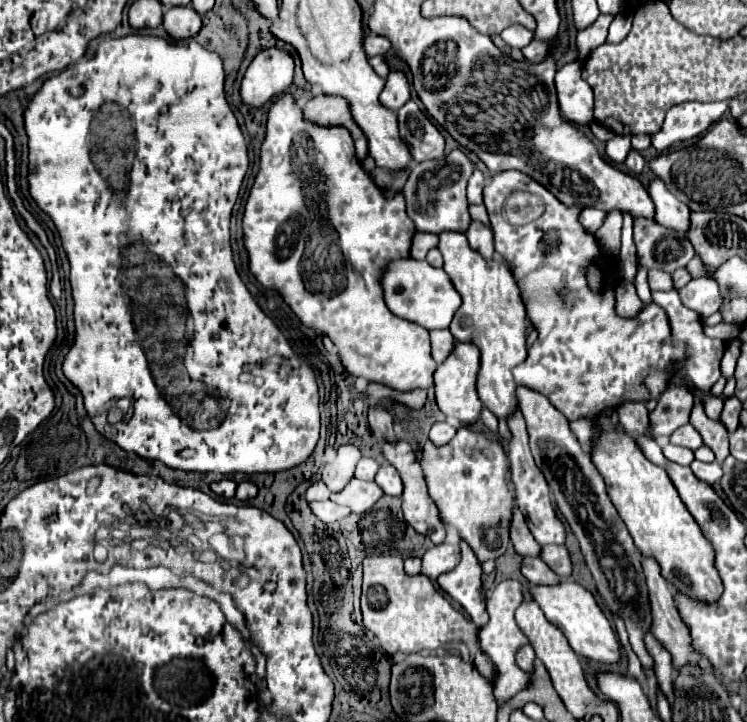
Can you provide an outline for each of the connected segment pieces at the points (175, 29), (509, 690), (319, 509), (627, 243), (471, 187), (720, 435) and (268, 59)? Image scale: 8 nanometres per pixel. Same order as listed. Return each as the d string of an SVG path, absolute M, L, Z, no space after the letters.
M172 6L164 14L164 28L174 40L194 38L202 26L202 18L192 6Z
M502 580L492 594L486 600L486 608L490 614L490 622L486 626L480 628L480 648L482 652L492 660L492 664L496 666L496 676L494 676L494 696L498 700L500 706L504 706L512 696L516 696L518 692L526 690L532 682L530 674L522 672L516 664L516 654L522 646L528 644L528 638L522 634L522 630L518 628L516 620L514 620L514 612L516 608L524 602L524 588L518 580Z
M326 500L326 502L310 502L310 510L314 512L314 516L318 520L322 520L326 524L340 521L344 516L350 514L347 507L338 506L338 504L330 502L330 500Z
M624 214L624 226L622 226L622 248L620 248L620 260L624 264L624 280L632 282L636 276L636 244L632 240L632 216Z
M474 170L470 182L468 182L468 202L470 204L482 204L482 188L484 188L484 174L480 170Z
M694 398L694 408L692 408L692 416L690 416L690 424L698 430L698 434L702 436L704 444L708 448L712 448L712 452L716 454L716 462L720 466L724 466L724 460L726 456L730 454L728 452L728 430L724 428L722 422L716 422L716 420L710 420L706 414L704 414L704 406L702 406L702 398Z
M280 48L262 50L252 60L242 78L240 96L244 104L252 108L264 106L274 96L290 88L292 74L294 74L294 58L290 56L290 52Z

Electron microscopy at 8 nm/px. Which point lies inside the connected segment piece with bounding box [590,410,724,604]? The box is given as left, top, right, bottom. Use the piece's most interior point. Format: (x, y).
(662, 528)

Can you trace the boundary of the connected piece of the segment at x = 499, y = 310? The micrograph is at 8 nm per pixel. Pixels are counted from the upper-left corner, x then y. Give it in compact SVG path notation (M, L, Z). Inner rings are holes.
M442 232L438 238L438 250L444 256L444 270L462 296L462 306L454 314L450 332L456 340L474 342L480 348L478 396L494 416L508 418L508 414L518 406L512 368L526 360L526 310L518 286L514 284L514 276L510 276L510 268L506 268L500 258L484 260L480 252L470 248L462 232Z

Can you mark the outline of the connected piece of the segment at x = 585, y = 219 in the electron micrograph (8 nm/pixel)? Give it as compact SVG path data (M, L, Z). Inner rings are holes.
M584 208L582 214L580 214L580 224L582 224L588 232L594 234L594 232L604 224L604 218L606 218L606 212L596 210L596 208Z

